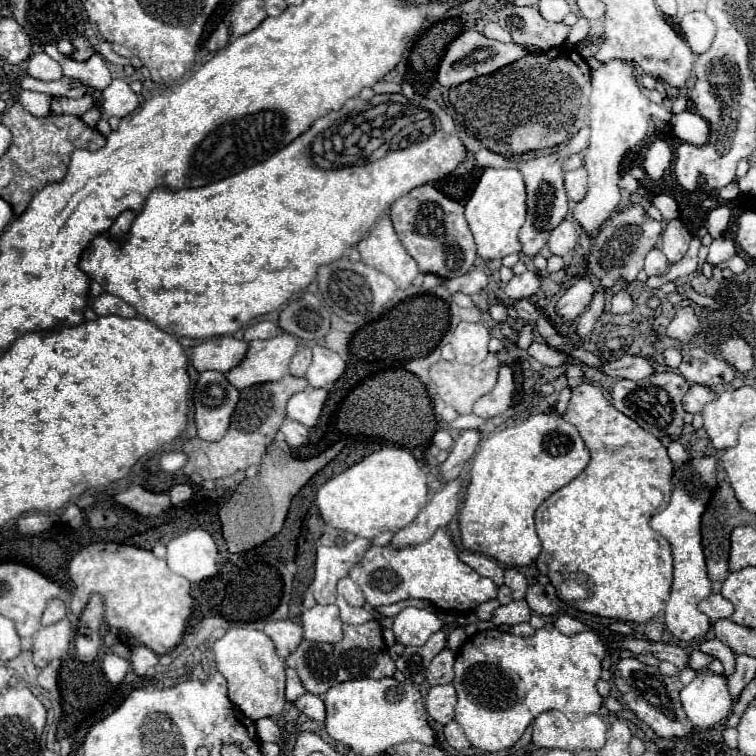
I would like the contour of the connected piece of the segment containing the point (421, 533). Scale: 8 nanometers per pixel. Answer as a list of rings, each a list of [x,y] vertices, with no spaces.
[[[454,479],[446,483],[440,491],[436,491],[430,497],[428,505],[418,513],[418,517],[408,527],[396,531],[392,545],[398,547],[418,545],[422,541],[428,541],[436,533],[436,529],[446,527],[458,511],[460,489],[462,489],[462,479]]]

